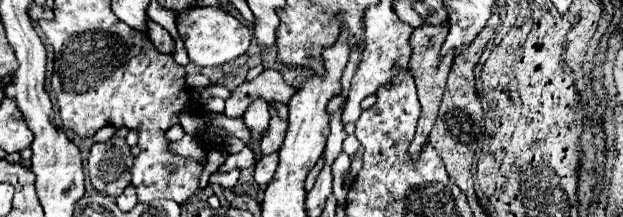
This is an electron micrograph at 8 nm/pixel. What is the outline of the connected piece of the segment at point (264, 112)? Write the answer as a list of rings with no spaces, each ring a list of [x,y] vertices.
[[[256,97],[246,113],[242,115],[244,119],[244,125],[248,127],[250,131],[250,143],[248,147],[252,149],[254,153],[254,159],[260,161],[262,159],[262,151],[260,151],[260,141],[262,141],[262,133],[268,129],[268,121],[270,121],[270,113],[268,113],[268,103],[262,99],[262,97]]]

